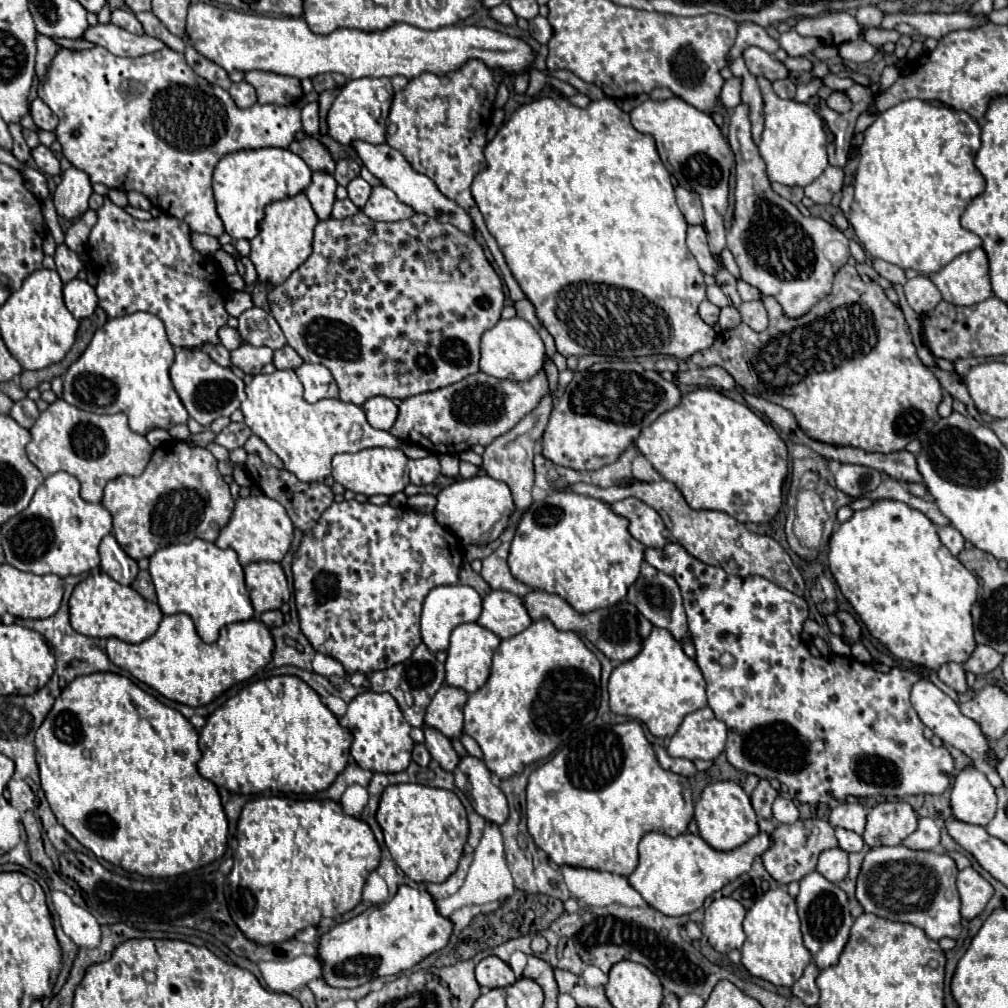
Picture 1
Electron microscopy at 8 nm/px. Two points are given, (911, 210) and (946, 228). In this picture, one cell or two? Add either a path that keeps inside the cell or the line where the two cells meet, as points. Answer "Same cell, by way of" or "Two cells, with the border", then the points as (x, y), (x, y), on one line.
Same cell, by way of (927, 222)

